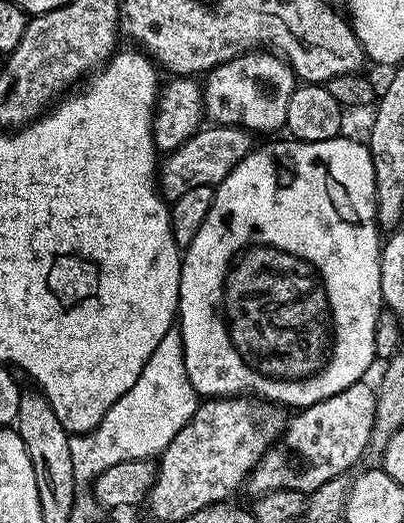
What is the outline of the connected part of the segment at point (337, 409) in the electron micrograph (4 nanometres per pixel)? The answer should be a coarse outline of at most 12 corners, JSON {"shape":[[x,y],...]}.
{"shape":[[376,387],[297,410],[246,480],[311,493],[369,450]]}

